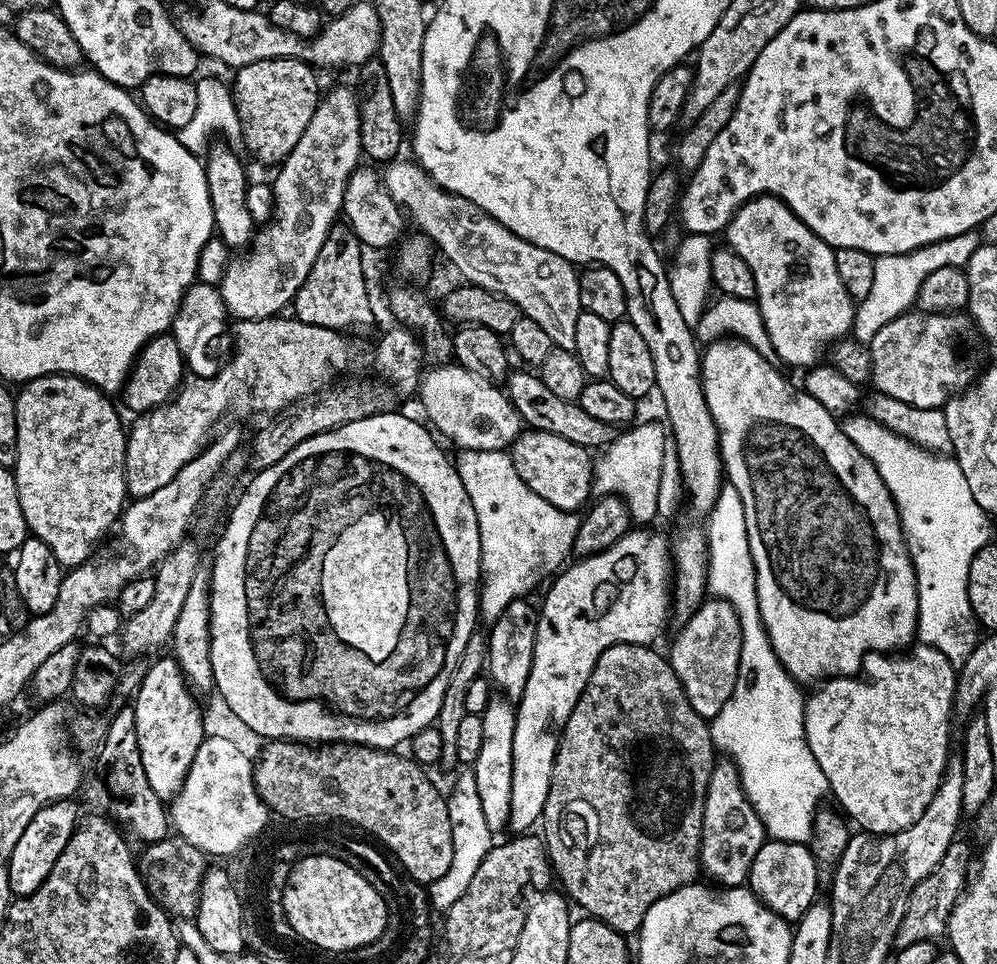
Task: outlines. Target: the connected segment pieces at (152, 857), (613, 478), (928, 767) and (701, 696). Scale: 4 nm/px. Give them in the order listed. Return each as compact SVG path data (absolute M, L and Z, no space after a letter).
M169 834L165 840L149 844L143 850L144 857L139 857L139 867L149 887L155 890L164 911L173 918L181 916L181 921L191 921L198 910L202 878L210 867L209 857L202 850L198 850L198 846L175 834Z
M640 424L621 431L595 457L592 483L600 496L620 496L632 515L633 525L648 526L658 516L658 482L662 482L662 458L666 433L660 424Z
M921 643L909 647L906 654L869 652L862 672L872 680L860 680L859 675L833 676L811 689L812 696L810 692L804 701L804 737L843 815L849 821L856 820L857 829L889 836L922 818L922 810L930 806L944 778L950 759L948 743L952 740L958 672L946 654Z
M715 598L705 599L693 616L683 621L680 633L672 644L670 663L690 706L703 720L712 721L734 694L738 666L742 652L740 619L730 602Z

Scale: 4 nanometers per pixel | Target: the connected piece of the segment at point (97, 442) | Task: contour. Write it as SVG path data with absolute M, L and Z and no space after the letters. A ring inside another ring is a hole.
M39 376L21 388L24 389L15 393L18 454L14 475L18 502L29 533L54 550L54 558L58 558L61 568L71 570L93 559L96 540L107 534L115 520L117 523L121 519L126 507L126 424L120 421L105 393L77 376Z

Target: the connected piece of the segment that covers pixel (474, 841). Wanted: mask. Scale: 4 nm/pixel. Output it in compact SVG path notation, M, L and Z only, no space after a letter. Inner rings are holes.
M471 770L464 773L452 784L452 796L447 797L450 814L450 838L452 839L452 857L450 870L442 874L434 883L427 885L428 898L433 909L447 910L466 894L466 886L470 886L470 878L478 874L478 866L482 866L482 858L494 846L494 834L490 826L486 826L486 817L482 815L482 801L478 794L478 782L474 782Z

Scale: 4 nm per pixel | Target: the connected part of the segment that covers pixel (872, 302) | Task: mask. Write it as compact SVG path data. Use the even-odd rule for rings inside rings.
M973 230L954 234L954 238L939 240L906 254L886 254L876 257L874 282L870 294L866 294L866 298L862 298L855 305L856 319L852 322L851 339L856 340L859 344L869 344L874 338L874 334L878 334L878 330L882 330L882 326L886 326L886 322L904 315L915 305L916 295L922 282L926 282L926 278L930 278L930 274L934 274L934 270L942 270L942 266L964 268L974 254L974 250L980 248L981 243L981 233Z

